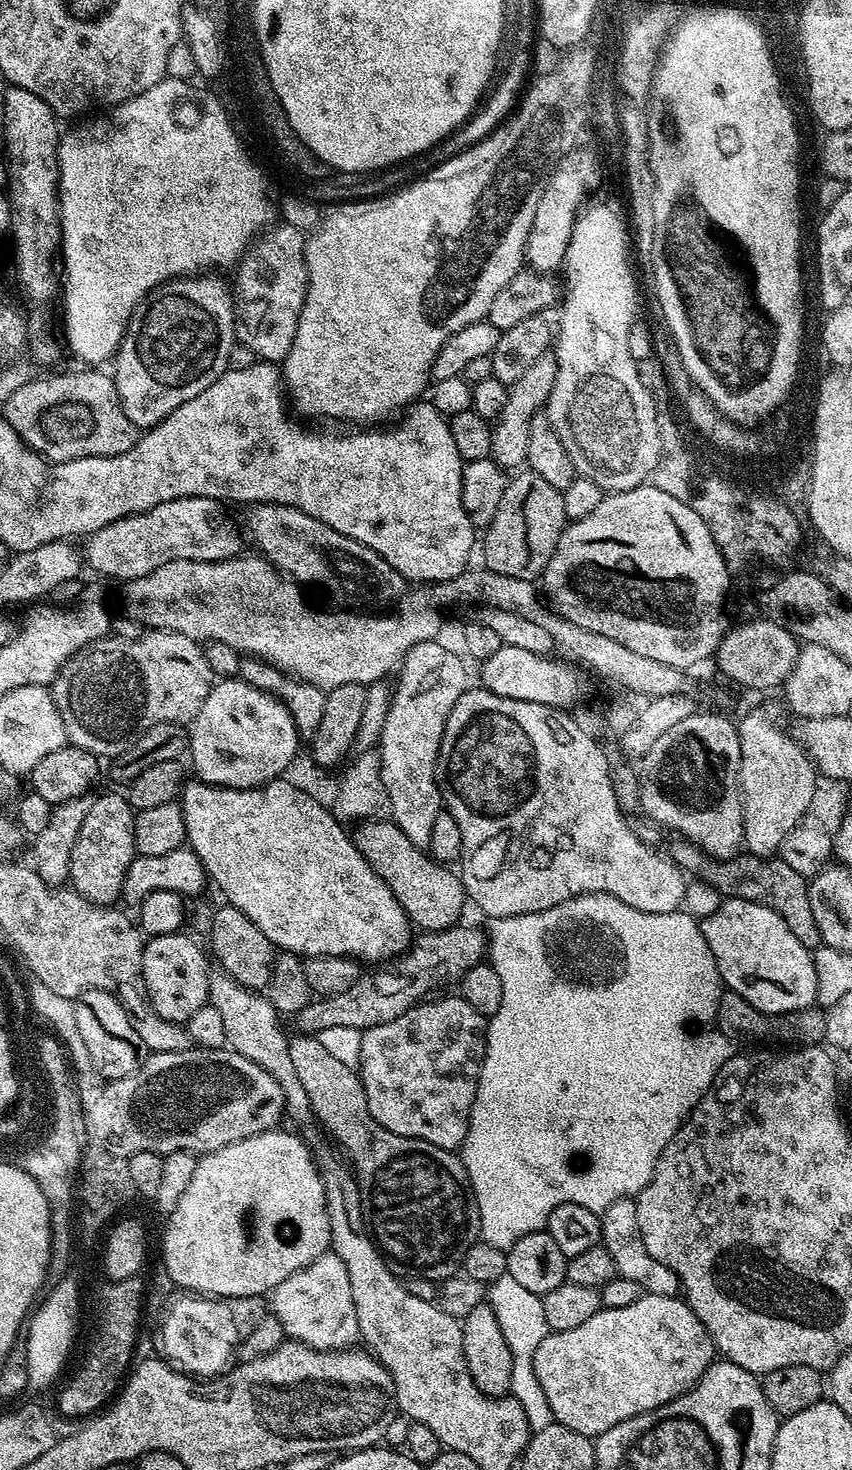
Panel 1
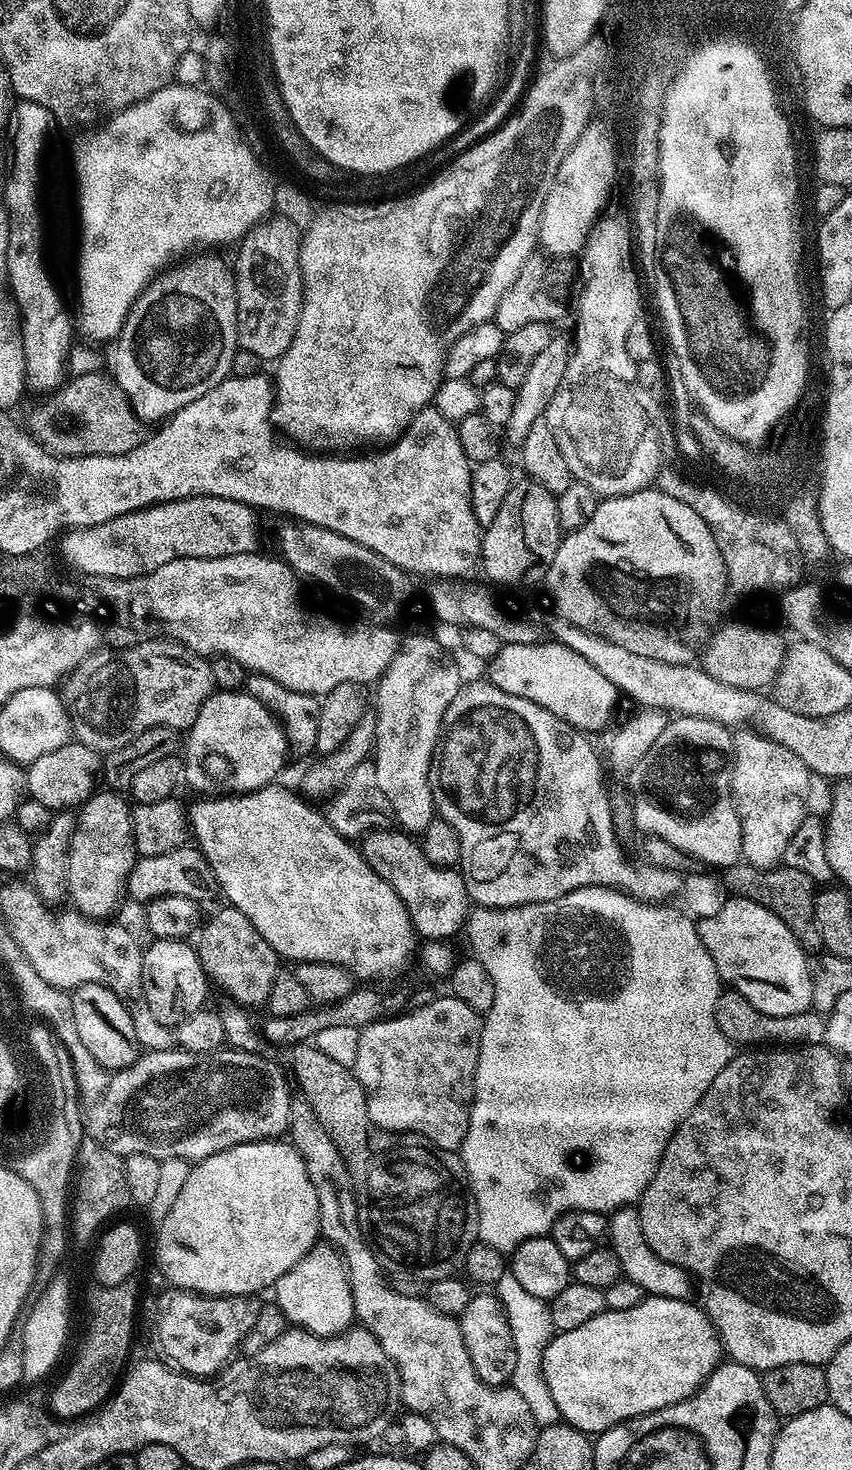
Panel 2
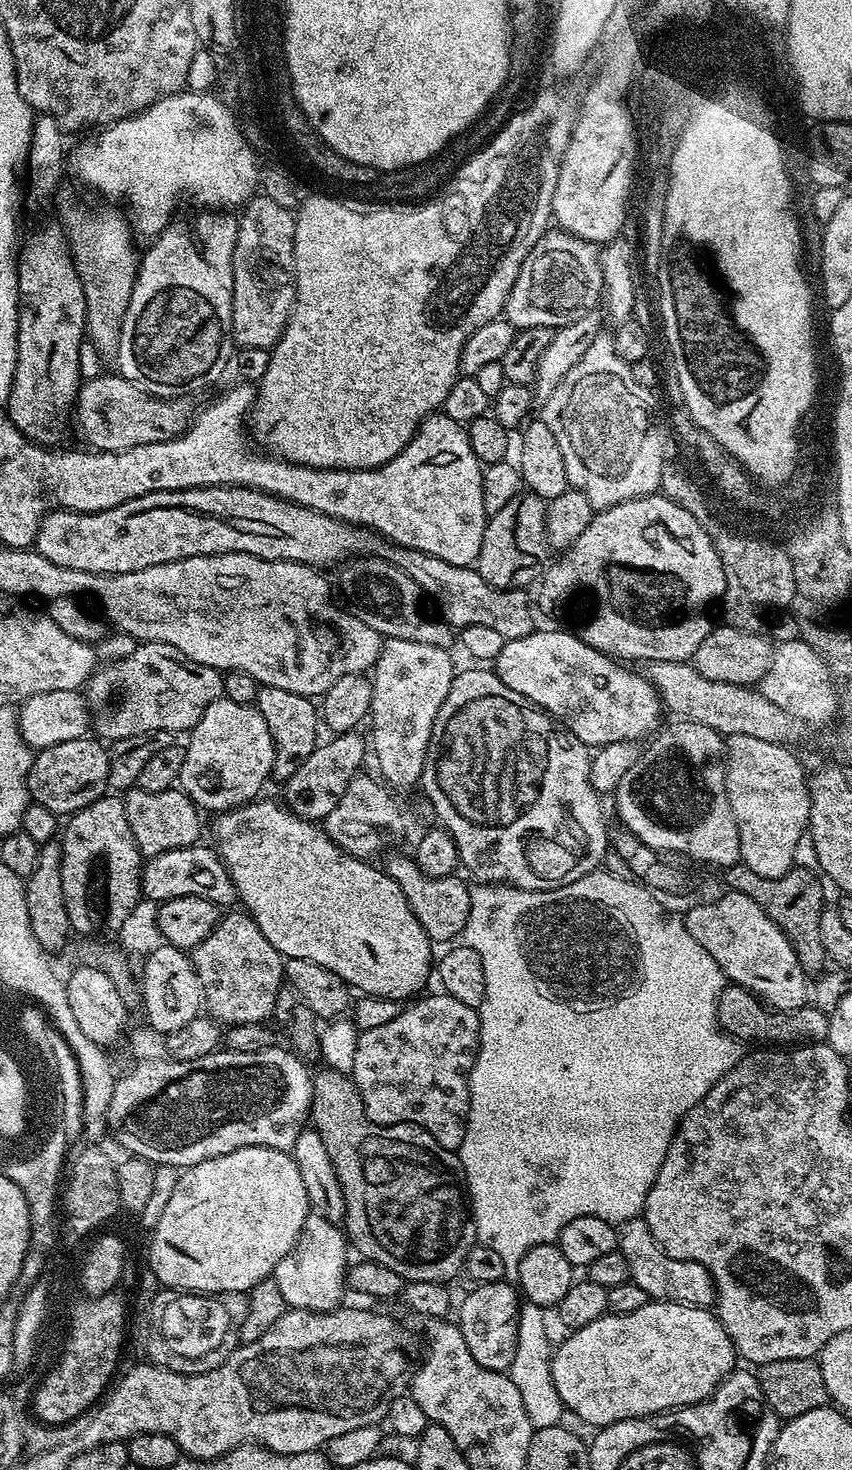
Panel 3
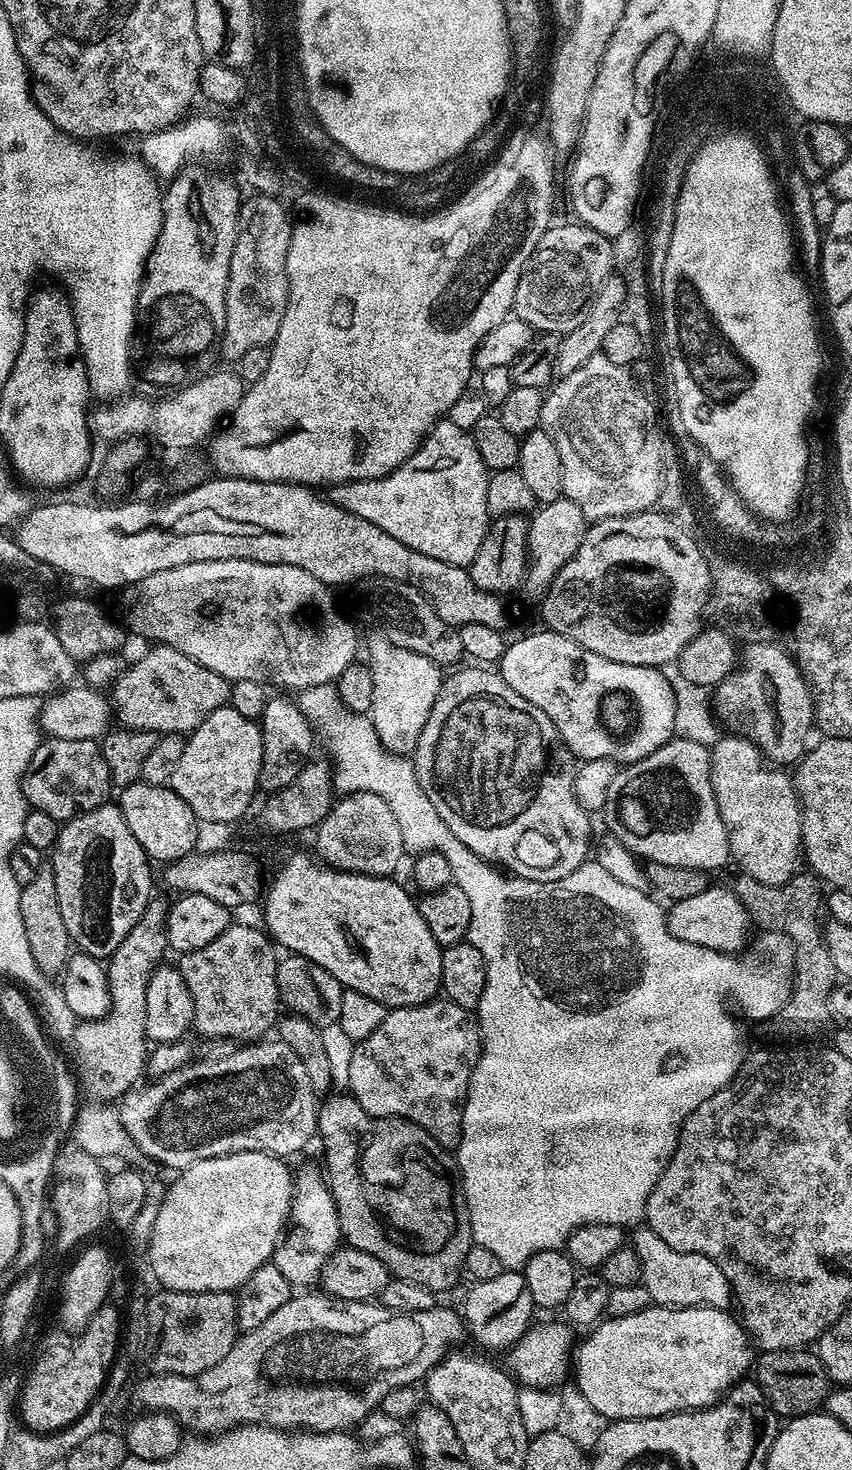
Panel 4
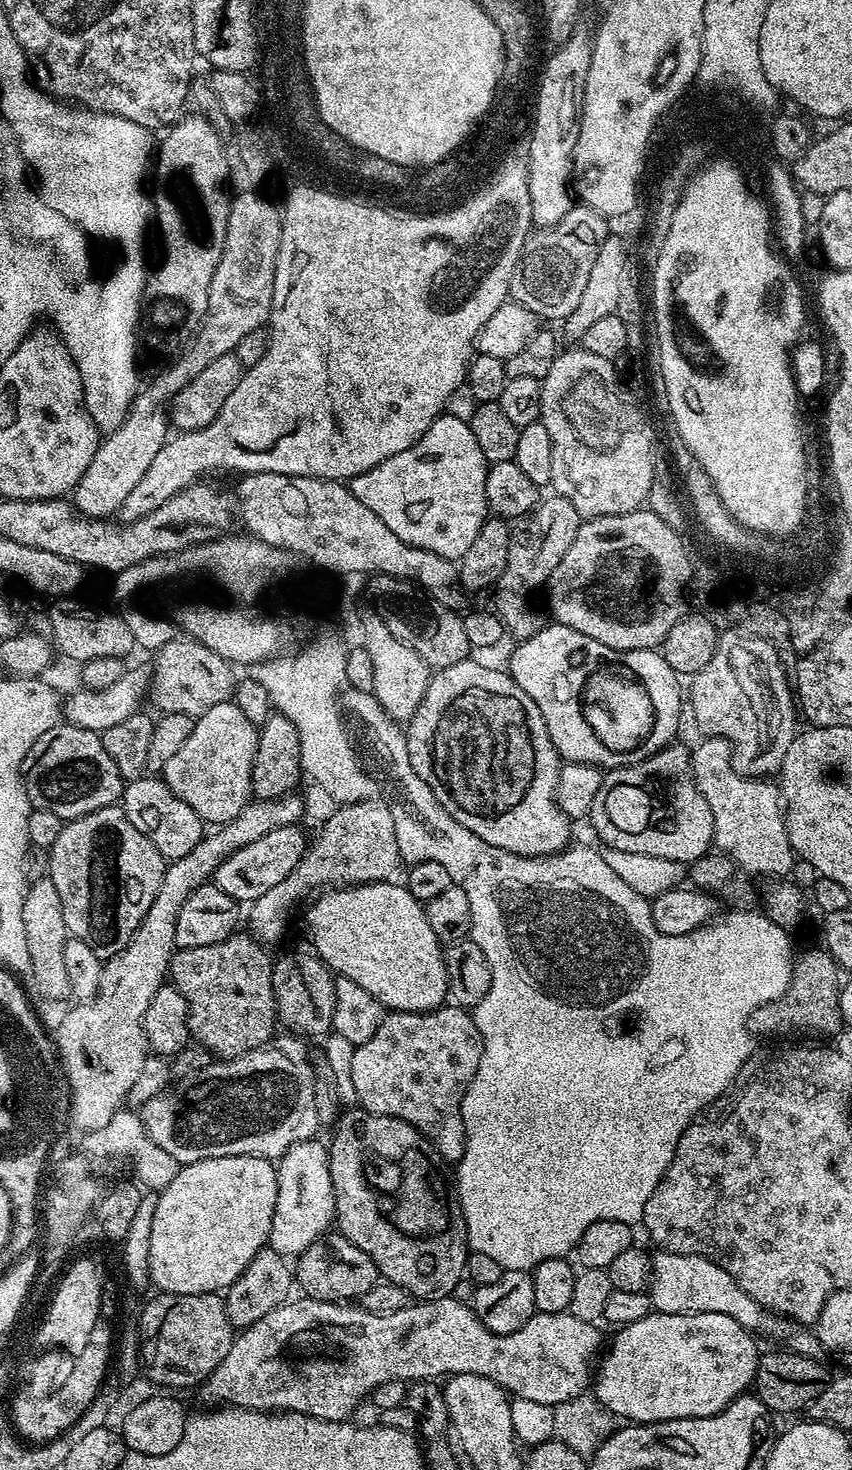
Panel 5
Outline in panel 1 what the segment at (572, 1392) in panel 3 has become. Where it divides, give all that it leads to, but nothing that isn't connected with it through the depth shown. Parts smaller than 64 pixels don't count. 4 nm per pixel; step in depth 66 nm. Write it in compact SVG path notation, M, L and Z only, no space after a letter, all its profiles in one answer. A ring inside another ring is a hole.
M644 1294L641 1295L638 1302L634 1302L631 1306L601 1307L600 1312L594 1314L594 1318L589 1318L588 1321L582 1322L582 1326L576 1327L575 1330L549 1331L548 1336L543 1338L541 1345L538 1346L537 1352L534 1354L533 1366L538 1383L542 1386L542 1391L546 1394L550 1404L555 1423L566 1426L570 1430L578 1430L578 1434L583 1436L595 1438L601 1436L606 1430L618 1426L618 1422L626 1422L638 1414L649 1412L658 1406L669 1404L672 1400L676 1400L682 1393L687 1392L688 1389L694 1387L700 1381L701 1374L708 1369L708 1365L713 1363L713 1360L712 1340L708 1337L708 1331L702 1326L702 1322L696 1317L694 1310L688 1303L676 1296L650 1296Z

